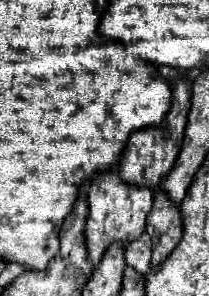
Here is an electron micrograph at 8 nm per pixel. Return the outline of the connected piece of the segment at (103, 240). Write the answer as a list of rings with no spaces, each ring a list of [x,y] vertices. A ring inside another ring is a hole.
[[[106,170],[102,174],[98,174],[88,190],[88,222],[86,222],[86,244],[88,244],[88,254],[90,254],[90,262],[92,266],[100,262],[104,250],[114,242],[128,242],[138,238],[144,232],[144,224],[146,224],[146,214],[152,208],[152,196],[154,192],[150,192],[150,188],[134,188],[134,184],[122,184],[122,180],[118,180],[118,170]]]

